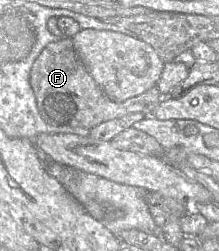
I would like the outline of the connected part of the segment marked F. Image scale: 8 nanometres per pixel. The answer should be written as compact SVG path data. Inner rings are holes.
M63 38L48 44L34 61L30 71L33 89L41 117L51 126L69 126L91 129L98 124L132 113L154 117L163 100L157 86L123 102L111 100L95 82L76 53L72 38Z

